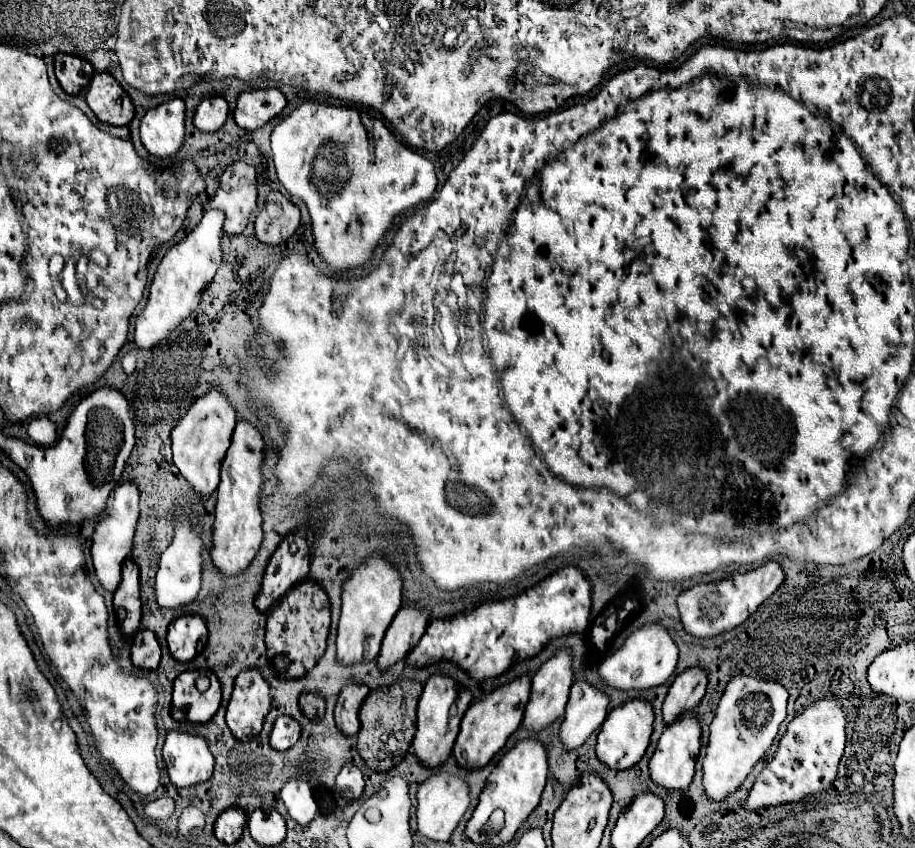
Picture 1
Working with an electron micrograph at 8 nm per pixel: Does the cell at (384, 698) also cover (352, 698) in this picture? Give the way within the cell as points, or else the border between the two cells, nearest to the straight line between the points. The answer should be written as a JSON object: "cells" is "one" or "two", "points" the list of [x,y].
{"cells":"two","points":[[355,737],[361,728],[359,711],[365,699],[369,696],[370,691]]}

